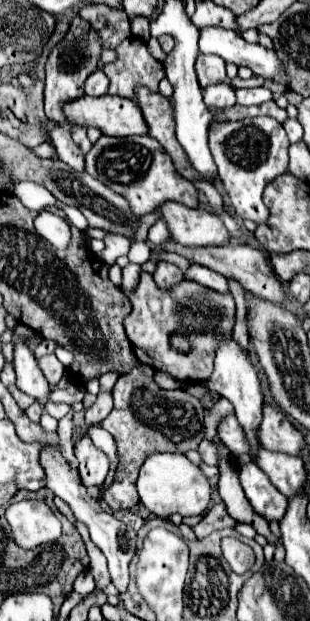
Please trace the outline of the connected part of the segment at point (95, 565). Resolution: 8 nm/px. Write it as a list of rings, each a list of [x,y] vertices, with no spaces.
[[[76,525],[76,529],[82,535],[82,541],[86,545],[86,551],[88,551],[88,557],[90,557],[90,573],[94,575],[96,589],[100,591],[102,587],[106,587],[110,583],[108,567],[106,567],[106,557],[104,557],[104,553],[100,553],[100,549],[96,549],[96,545],[92,545],[92,539],[88,535],[86,525]]]

